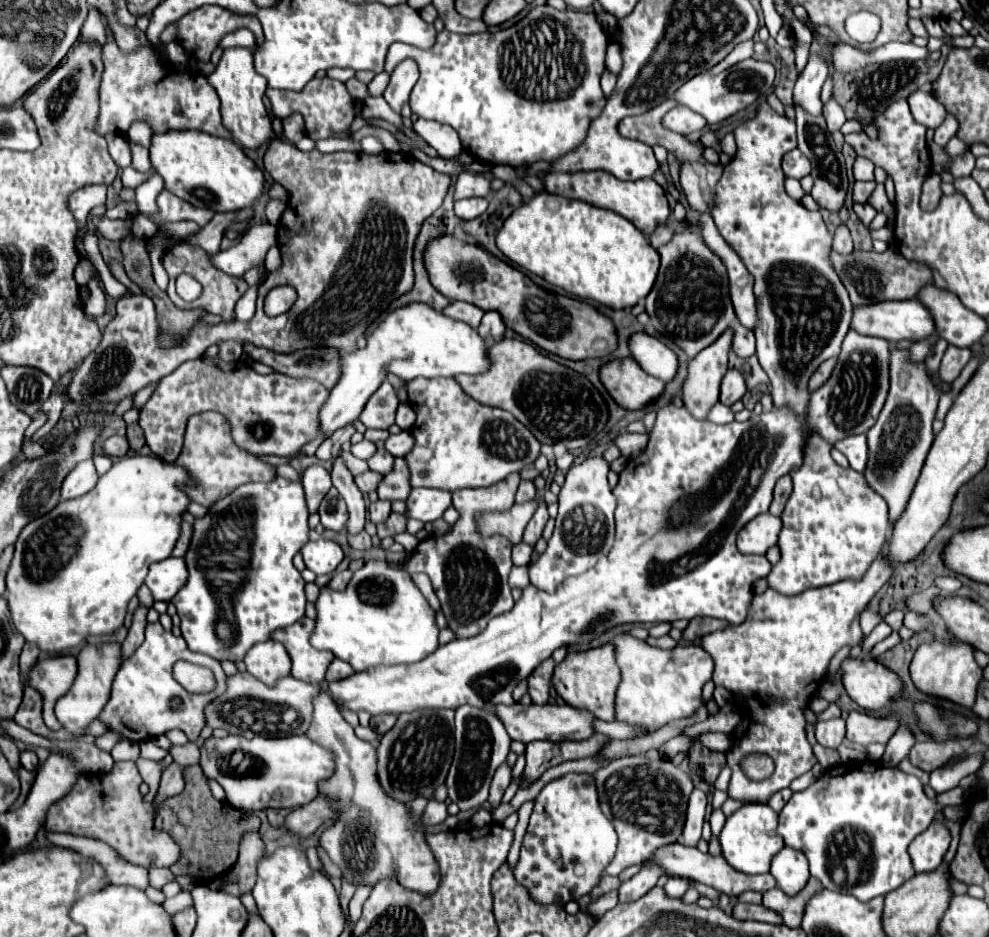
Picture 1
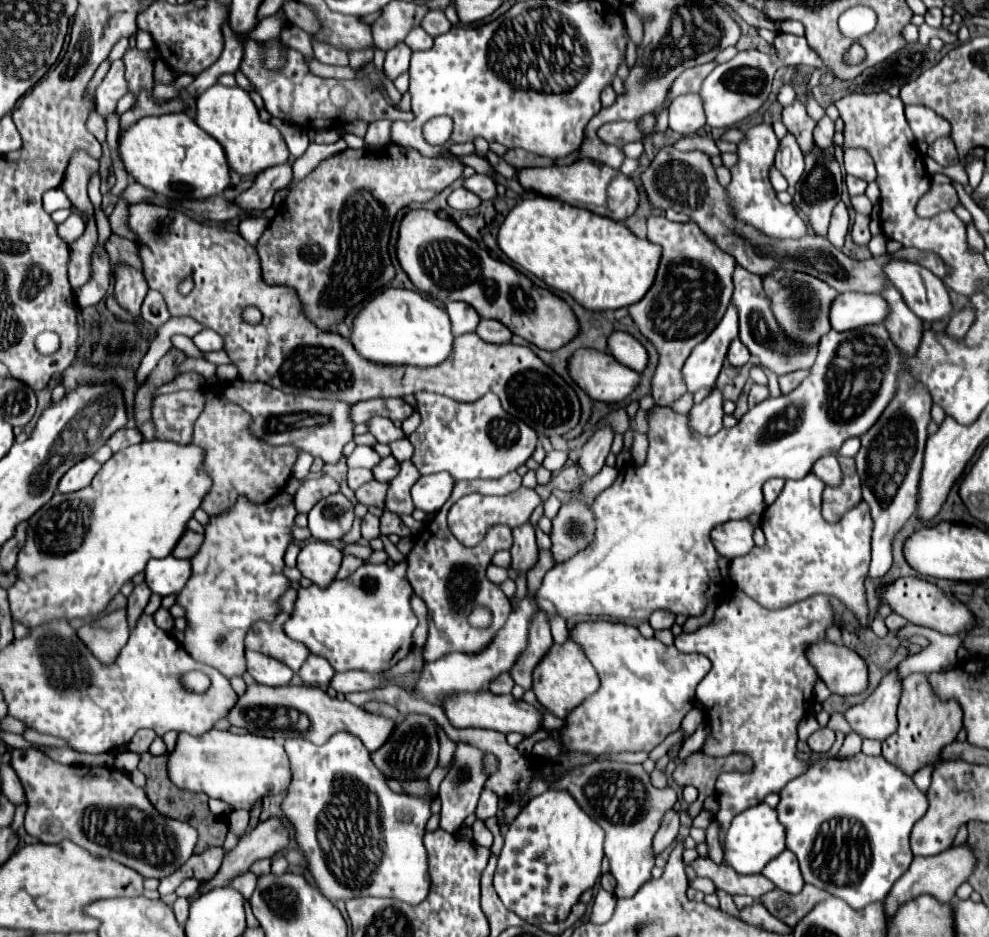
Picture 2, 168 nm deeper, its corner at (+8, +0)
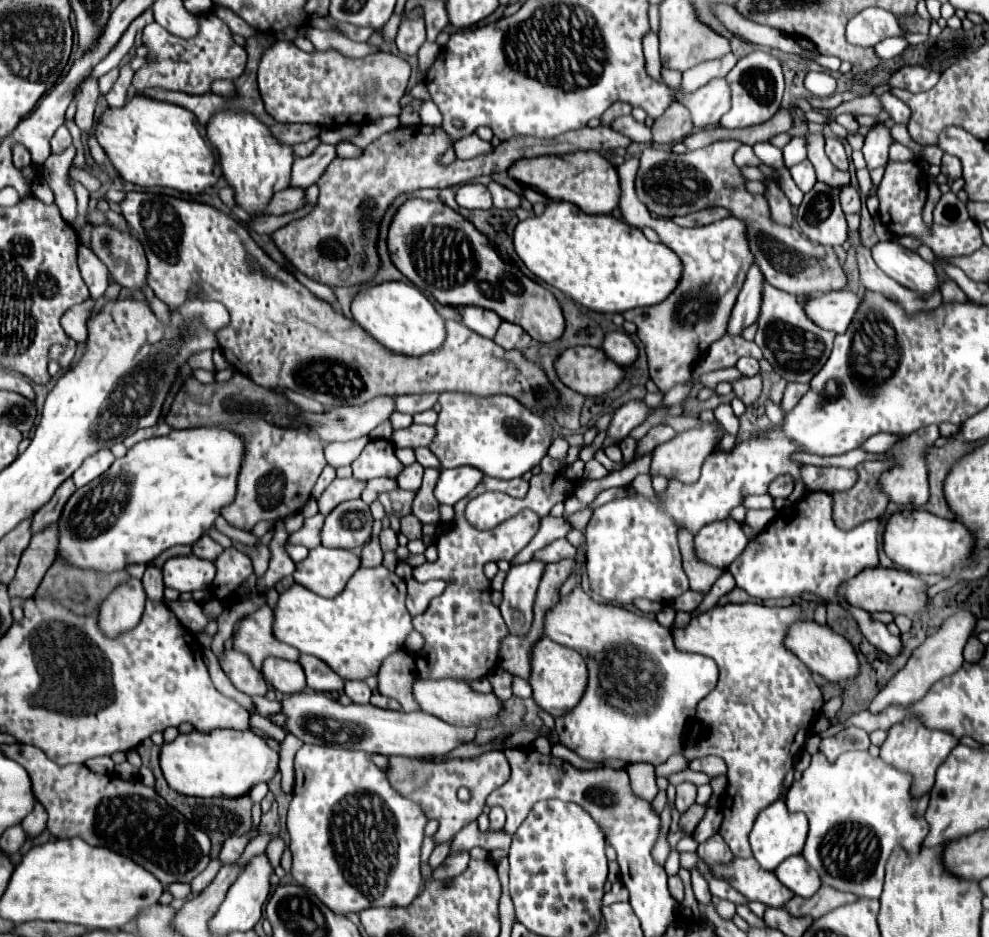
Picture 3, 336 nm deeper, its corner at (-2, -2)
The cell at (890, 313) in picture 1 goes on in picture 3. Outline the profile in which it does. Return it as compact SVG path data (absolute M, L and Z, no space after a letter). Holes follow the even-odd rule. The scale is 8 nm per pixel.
M832 290L824 294L812 294L806 300L806 306L802 308L816 326L842 334L846 332L850 318L854 316L854 310L858 308L860 300L862 298L854 292Z

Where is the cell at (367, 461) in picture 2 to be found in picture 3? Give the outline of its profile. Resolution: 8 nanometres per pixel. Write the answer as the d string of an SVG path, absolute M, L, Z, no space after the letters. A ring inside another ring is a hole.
M370 440L362 454L352 462L354 478L372 480L372 478L398 478L404 470L404 464L394 454L394 444L390 440Z

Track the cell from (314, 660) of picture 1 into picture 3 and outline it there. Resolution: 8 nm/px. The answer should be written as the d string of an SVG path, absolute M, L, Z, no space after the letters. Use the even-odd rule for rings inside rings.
M260 606L256 612L240 620L240 626L232 638L234 650L246 654L256 670L260 670L262 662L270 656L278 656L284 660L298 660L298 654L300 654L292 646L286 646L274 640L272 620L274 620L272 608Z

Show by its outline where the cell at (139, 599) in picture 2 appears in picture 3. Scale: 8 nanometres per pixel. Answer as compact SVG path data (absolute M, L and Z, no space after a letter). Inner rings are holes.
M150 562L148 568L146 568L146 572L144 572L142 584L144 584L144 590L146 590L146 596L148 596L148 598L162 600L162 590L164 590L162 568L158 568L158 566L154 566L154 564Z

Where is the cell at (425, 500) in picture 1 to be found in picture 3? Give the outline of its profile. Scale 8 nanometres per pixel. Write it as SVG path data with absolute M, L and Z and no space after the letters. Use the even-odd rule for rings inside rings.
M458 466L452 470L442 470L436 484L436 498L440 504L456 504L468 496L482 480L482 470L474 466Z

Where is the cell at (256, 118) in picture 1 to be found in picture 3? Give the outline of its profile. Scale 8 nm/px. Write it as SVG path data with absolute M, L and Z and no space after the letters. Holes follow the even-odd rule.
M220 112L208 124L208 140L218 150L222 176L234 190L234 200L250 216L258 216L266 210L272 196L290 186L290 166L294 152L290 146L280 144L270 136L270 130L258 122L252 114Z

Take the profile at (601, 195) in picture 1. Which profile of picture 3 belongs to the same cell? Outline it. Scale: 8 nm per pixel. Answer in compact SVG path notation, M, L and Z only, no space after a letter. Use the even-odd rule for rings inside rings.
M578 150L562 156L546 154L538 158L522 158L508 168L508 176L556 202L572 202L586 214L610 214L620 200L620 182L616 168L592 150Z

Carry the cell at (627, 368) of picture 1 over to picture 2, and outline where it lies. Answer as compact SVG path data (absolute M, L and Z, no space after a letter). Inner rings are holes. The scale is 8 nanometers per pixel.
M576 350L574 356L570 358L570 376L582 390L588 392L592 400L600 400L608 404L616 404L628 398L640 382L638 372L632 372L628 366L620 364L614 356L598 350Z

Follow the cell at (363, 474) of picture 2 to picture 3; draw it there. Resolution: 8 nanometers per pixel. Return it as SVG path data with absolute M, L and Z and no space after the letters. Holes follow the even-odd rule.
M374 478L374 480L370 480L370 482L366 484L366 490L362 492L362 500L364 500L366 504L372 504L372 502L378 498L378 494L382 494L382 492L392 492L392 490L396 490L396 488L398 488L398 482L396 482L396 480Z

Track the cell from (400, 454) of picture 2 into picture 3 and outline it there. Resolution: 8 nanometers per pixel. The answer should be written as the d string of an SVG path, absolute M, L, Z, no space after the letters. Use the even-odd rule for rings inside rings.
M416 448L416 460L424 466L424 468L436 468L442 470L442 464L438 462L436 454L430 448Z

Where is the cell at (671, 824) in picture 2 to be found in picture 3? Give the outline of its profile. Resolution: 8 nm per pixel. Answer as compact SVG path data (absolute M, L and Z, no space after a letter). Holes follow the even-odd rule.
M682 782L676 786L676 808L678 812L686 812L696 802L696 786L692 782Z

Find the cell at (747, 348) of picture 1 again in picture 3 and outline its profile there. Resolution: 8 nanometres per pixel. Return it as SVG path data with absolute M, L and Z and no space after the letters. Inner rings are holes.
M744 356L744 358L740 358L738 364L736 364L736 368L738 368L744 376L756 376L756 374L760 374L758 360L752 358L752 356Z

